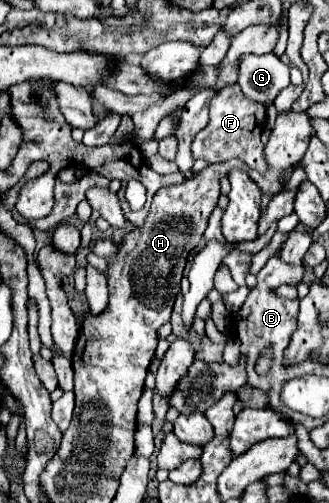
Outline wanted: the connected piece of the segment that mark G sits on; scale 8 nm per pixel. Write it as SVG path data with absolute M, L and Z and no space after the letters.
M272 52L266 56L246 56L240 60L238 82L246 98L268 104L290 84L290 70Z

